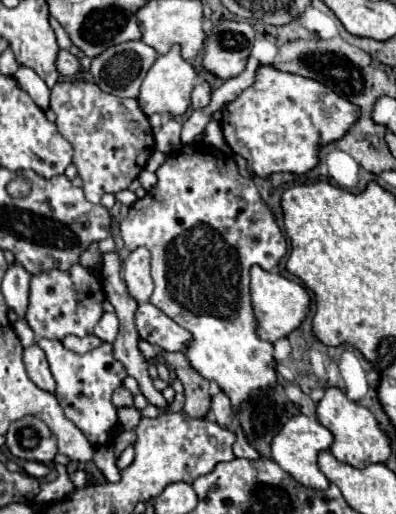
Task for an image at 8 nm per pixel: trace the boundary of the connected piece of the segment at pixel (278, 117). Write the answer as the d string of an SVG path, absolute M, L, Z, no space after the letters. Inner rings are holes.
M258 67L254 85L240 93L222 111L222 131L230 149L248 161L248 171L258 177L272 173L306 173L318 165L318 147L346 135L358 119L358 107L338 97L314 79Z

